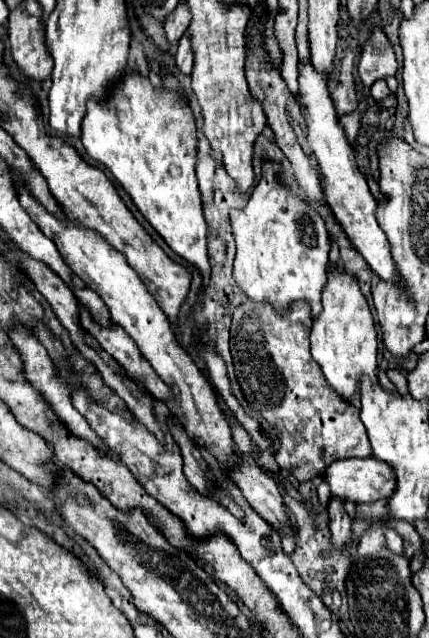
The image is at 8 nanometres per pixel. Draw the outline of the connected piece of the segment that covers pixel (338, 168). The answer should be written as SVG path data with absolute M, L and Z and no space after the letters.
M310 57L306 61L298 59L298 95L296 95L296 99L304 105L304 111L306 111L306 117L304 117L306 129L302 125L296 125L298 141L304 149L304 153L308 157L316 159L320 181L324 183L322 189L324 189L326 201L328 201L334 217L346 231L348 239L352 241L352 245L358 249L358 253L362 253L362 257L368 261L368 265L372 267L372 271L378 277L398 279L394 261L390 255L390 243L388 243L384 231L378 227L376 217L374 217L378 203L376 203L374 195L370 193L364 175L358 171L354 149L352 149L352 145L348 145L346 133L344 133L344 129L340 125L340 117L336 113L336 105L328 91L328 79L330 79L328 73L314 69Z

